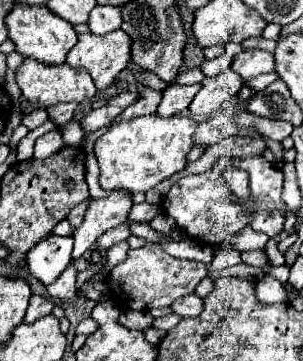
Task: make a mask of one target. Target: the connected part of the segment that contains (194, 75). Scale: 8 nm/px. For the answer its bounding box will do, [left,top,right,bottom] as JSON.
[176,68,204,84]

